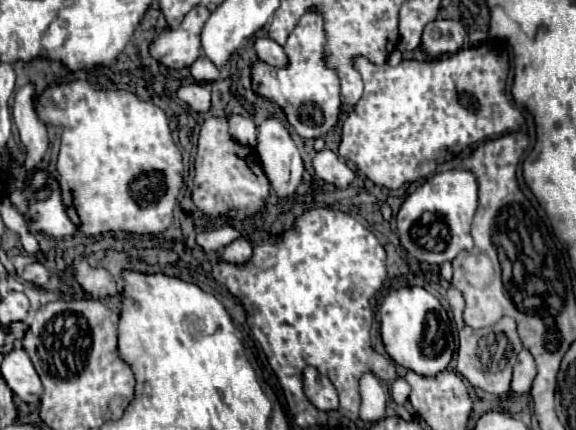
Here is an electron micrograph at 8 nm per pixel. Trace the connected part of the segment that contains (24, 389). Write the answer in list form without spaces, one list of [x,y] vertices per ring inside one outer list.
[[[16,346],[6,354],[2,362],[2,378],[20,400],[28,404],[36,404],[40,400],[42,382],[22,346]]]

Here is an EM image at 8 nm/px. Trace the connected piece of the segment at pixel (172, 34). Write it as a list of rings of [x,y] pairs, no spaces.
[[[194,6],[178,30],[166,30],[152,42],[152,58],[168,68],[188,68],[200,56],[200,32],[208,16],[208,8]]]

